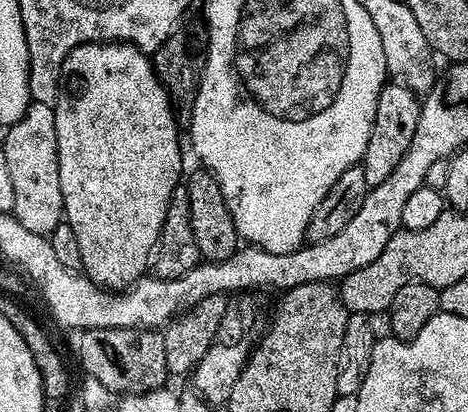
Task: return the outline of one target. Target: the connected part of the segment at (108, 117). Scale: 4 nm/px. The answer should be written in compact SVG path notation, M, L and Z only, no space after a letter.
M89 41L86 45L76 47L66 56L62 65L63 74L68 75L64 85L64 92L59 96L58 104L54 106L56 119L56 147L58 148L58 166L60 167L60 195L62 196L62 211L65 224L72 227L80 246L81 272L91 277L103 289L117 291L125 289L127 285L138 280L147 272L152 261L152 254L158 243L158 236L164 223L164 215L168 211L170 196L179 188L184 177L182 171L182 145L178 142L179 118L170 103L170 95L165 87L158 82L154 74L154 62L147 54L135 45L128 45L125 41Z

